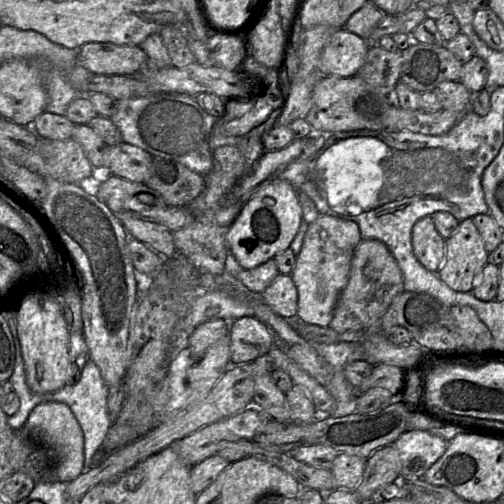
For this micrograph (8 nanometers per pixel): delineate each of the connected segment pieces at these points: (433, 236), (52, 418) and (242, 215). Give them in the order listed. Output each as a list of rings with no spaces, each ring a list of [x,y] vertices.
[[[431,216],[420,218],[412,228],[415,257],[427,270],[437,273],[444,262],[446,239],[437,231]]]
[[[51,401],[38,404],[30,413],[24,428],[30,435],[36,434],[34,442],[44,447],[55,464],[55,480],[69,483],[81,475],[84,465],[84,434],[70,407],[61,402]]]
[[[272,178],[244,203],[226,234],[229,252],[244,270],[255,268],[290,247],[302,223],[298,190],[288,181]]]

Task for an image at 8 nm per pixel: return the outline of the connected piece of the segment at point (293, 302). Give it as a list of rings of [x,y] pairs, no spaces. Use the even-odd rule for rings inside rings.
[[[280,273],[261,295],[262,300],[280,317],[297,319],[298,292],[291,275]]]

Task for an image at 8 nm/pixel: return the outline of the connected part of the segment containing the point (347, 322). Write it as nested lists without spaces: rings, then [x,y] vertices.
[[[376,239],[362,240],[353,253],[348,282],[338,297],[329,327],[337,332],[381,332],[379,320],[403,291],[402,272],[387,246]]]

